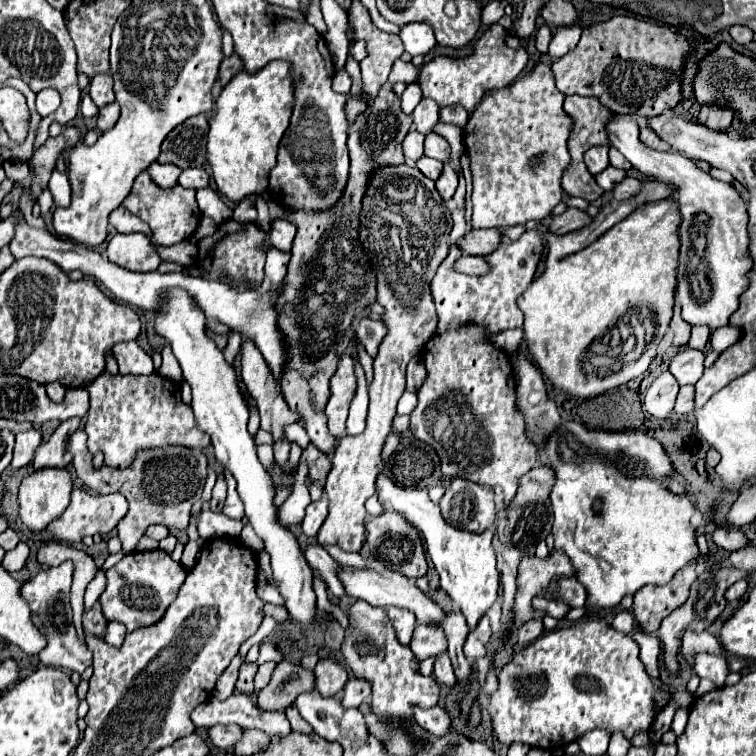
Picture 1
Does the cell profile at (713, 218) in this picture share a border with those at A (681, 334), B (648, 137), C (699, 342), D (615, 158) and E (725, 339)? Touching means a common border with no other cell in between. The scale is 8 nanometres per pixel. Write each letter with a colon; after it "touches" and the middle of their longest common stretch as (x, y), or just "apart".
A: touches (682, 316)
B: touches (648, 146)
C: touches (704, 325)
D: touches (622, 154)
E: touches (719, 327)

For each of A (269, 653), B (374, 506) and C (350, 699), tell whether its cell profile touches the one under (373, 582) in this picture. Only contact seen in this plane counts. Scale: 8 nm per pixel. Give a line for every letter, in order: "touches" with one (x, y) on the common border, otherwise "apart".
A: apart
B: apart
C: apart

